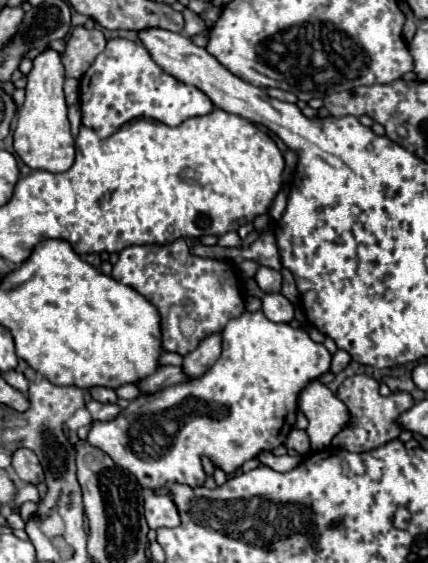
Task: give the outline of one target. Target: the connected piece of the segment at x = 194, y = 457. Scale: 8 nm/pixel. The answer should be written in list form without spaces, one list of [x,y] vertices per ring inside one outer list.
[[[245,311],[241,317],[231,319],[221,331],[221,357],[203,377],[161,389],[157,393],[139,395],[117,419],[105,423],[93,421],[87,441],[105,451],[119,467],[131,471],[139,485],[147,491],[167,487],[173,481],[199,487],[205,481],[201,455],[207,455],[213,465],[221,467],[225,473],[233,473],[261,451],[273,451],[283,445],[289,431],[287,427],[295,421],[299,391],[319,375],[327,373],[329,365],[331,353],[323,343],[315,343],[307,331],[293,329],[287,323],[267,321],[261,311]]]

